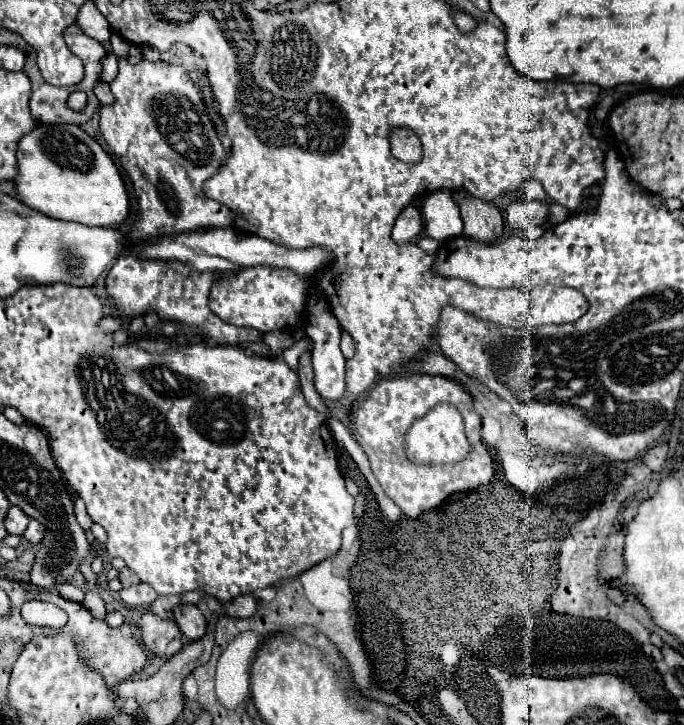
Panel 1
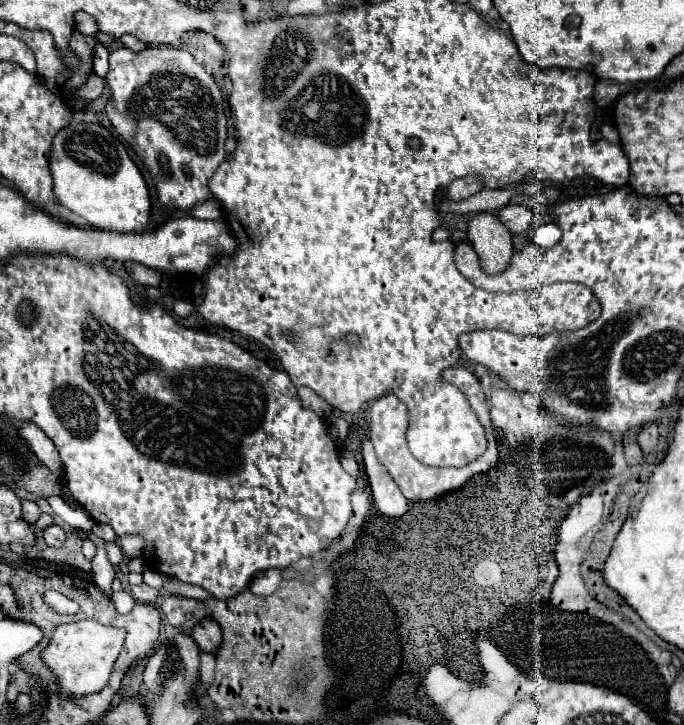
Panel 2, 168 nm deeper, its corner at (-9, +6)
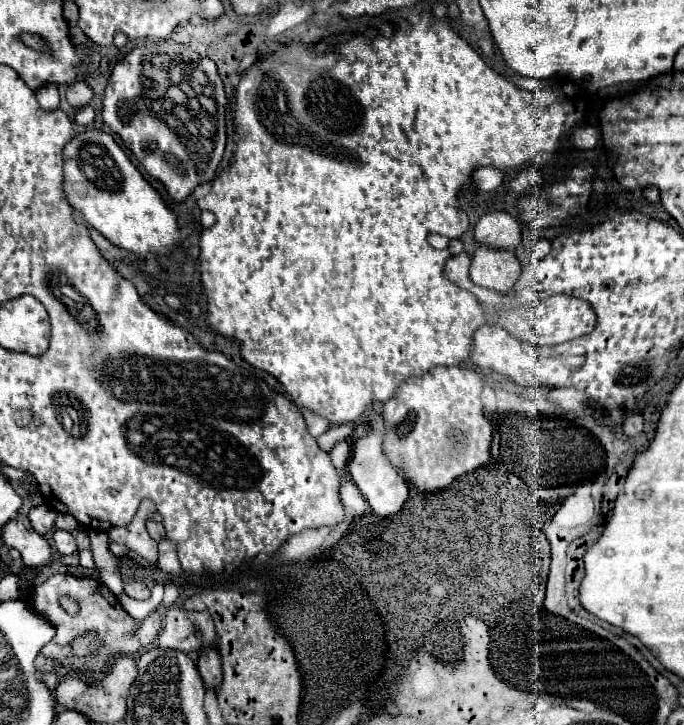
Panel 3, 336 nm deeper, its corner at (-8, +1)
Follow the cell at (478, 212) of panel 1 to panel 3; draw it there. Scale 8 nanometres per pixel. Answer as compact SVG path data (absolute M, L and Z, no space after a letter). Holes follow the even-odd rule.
M477 247L471 263L471 281L479 287L509 293L517 283L521 263L509 251Z

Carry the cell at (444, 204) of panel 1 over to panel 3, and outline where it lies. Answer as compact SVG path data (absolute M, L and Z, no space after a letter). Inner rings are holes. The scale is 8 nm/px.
M479 167L475 173L473 173L473 183L481 189L481 191L493 191L501 185L505 173L501 173L499 169L495 167Z

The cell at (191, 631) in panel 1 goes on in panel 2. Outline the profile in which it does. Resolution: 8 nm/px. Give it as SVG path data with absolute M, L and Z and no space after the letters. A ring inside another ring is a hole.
M204 618L204 622L198 622L192 630L192 638L204 652L216 652L222 640L222 630L214 618Z

